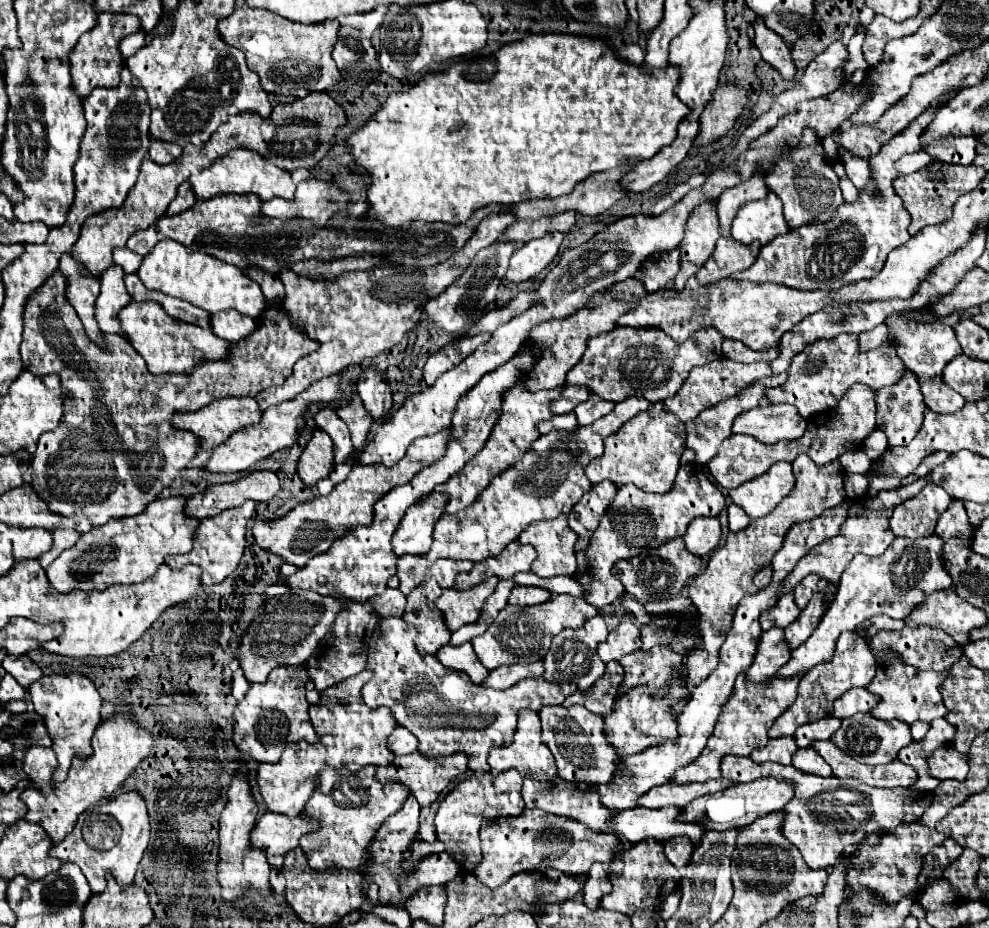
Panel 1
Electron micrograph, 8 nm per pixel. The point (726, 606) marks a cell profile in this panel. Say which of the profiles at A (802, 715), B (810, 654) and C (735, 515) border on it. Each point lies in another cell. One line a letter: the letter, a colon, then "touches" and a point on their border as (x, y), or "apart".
A: apart
B: apart
C: touches (742, 530)

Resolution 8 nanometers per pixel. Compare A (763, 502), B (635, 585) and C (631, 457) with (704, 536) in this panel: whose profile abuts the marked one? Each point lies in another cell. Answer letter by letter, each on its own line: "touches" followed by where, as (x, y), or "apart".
A: apart
B: touches (689, 550)
C: apart

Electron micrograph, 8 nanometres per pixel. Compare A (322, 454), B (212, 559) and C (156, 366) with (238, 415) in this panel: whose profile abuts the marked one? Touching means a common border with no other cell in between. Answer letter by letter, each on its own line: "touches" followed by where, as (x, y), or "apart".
A: apart
B: apart
C: apart

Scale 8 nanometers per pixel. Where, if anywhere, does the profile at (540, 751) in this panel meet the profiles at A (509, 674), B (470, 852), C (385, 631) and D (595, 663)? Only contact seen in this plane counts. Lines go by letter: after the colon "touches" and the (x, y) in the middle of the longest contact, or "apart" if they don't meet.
A: apart
B: touches (507, 770)
C: touches (513, 736)
D: apart

